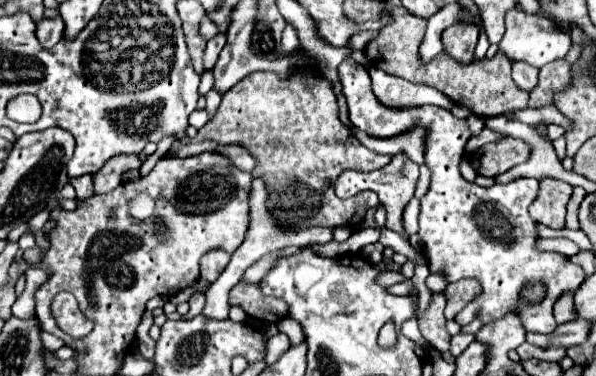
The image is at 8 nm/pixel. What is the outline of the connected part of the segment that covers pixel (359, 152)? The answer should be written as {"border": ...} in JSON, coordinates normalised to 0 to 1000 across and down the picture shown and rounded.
{"border":[[[498,181],[485,207],[471,207],[461,191],[424,191],[404,218],[398,218],[388,239],[374,250],[374,266],[361,298],[361,309],[331,351],[327,367],[314,367],[310,378],[337,378],[361,372],[367,383],[401,383],[411,388],[428,420],[431,447],[421,457],[424,468],[438,468],[451,500],[451,559],[461,580],[478,601],[515,606],[515,601],[582,601],[599,606],[619,553],[633,553],[633,516],[614,505],[599,521],[572,532],[559,511],[559,484],[572,452],[633,452],[643,447],[656,420],[646,410],[629,410],[616,399],[592,351],[572,330],[565,303],[565,261],[545,223],[535,223],[532,181]]]}

